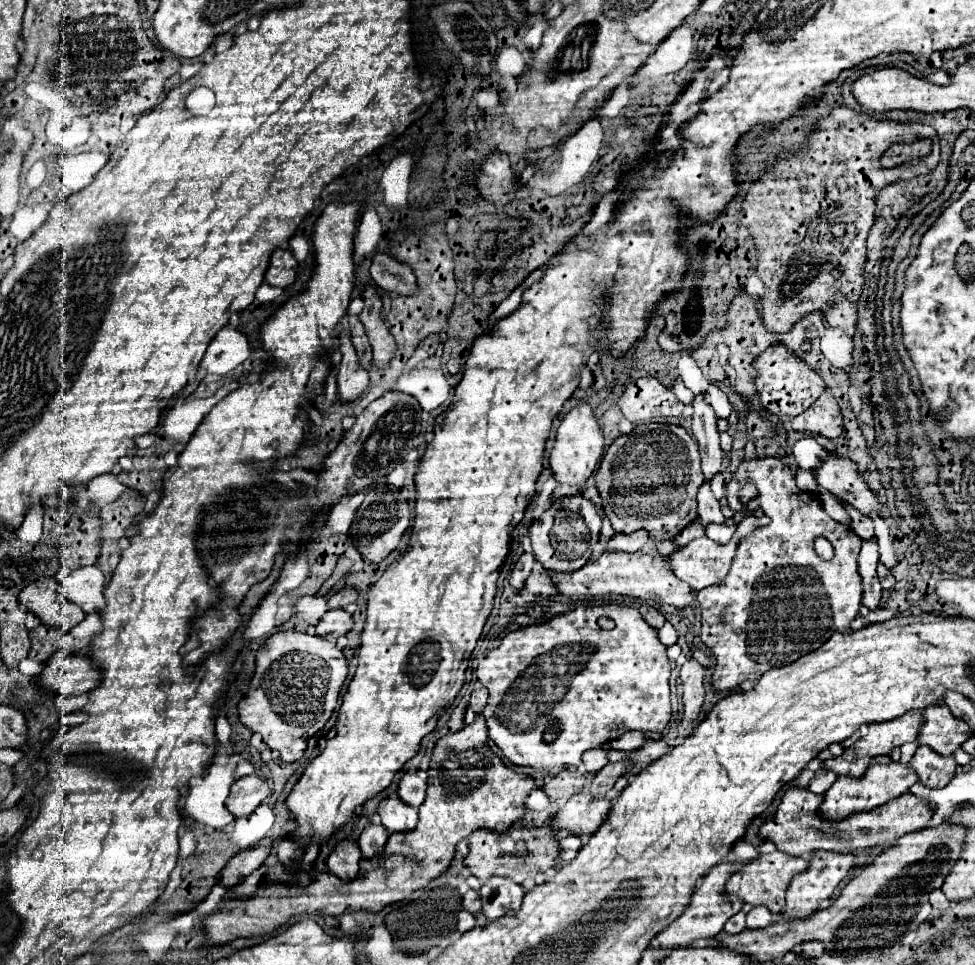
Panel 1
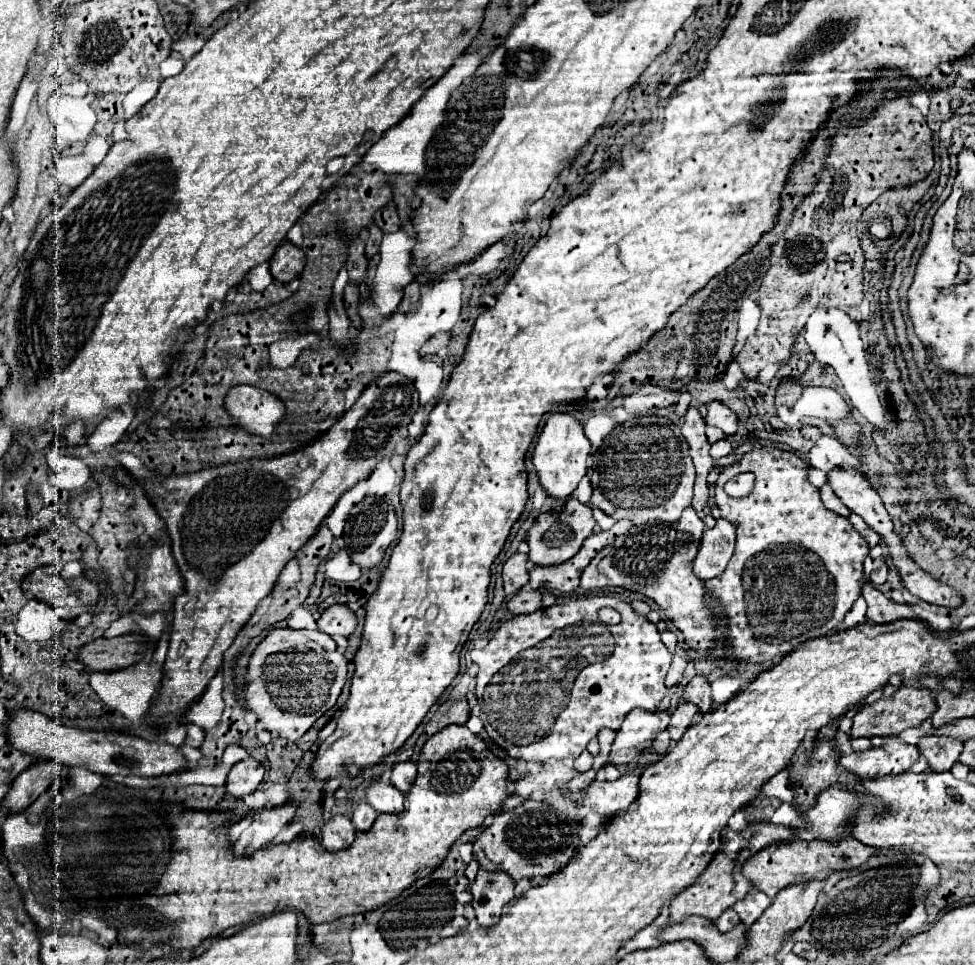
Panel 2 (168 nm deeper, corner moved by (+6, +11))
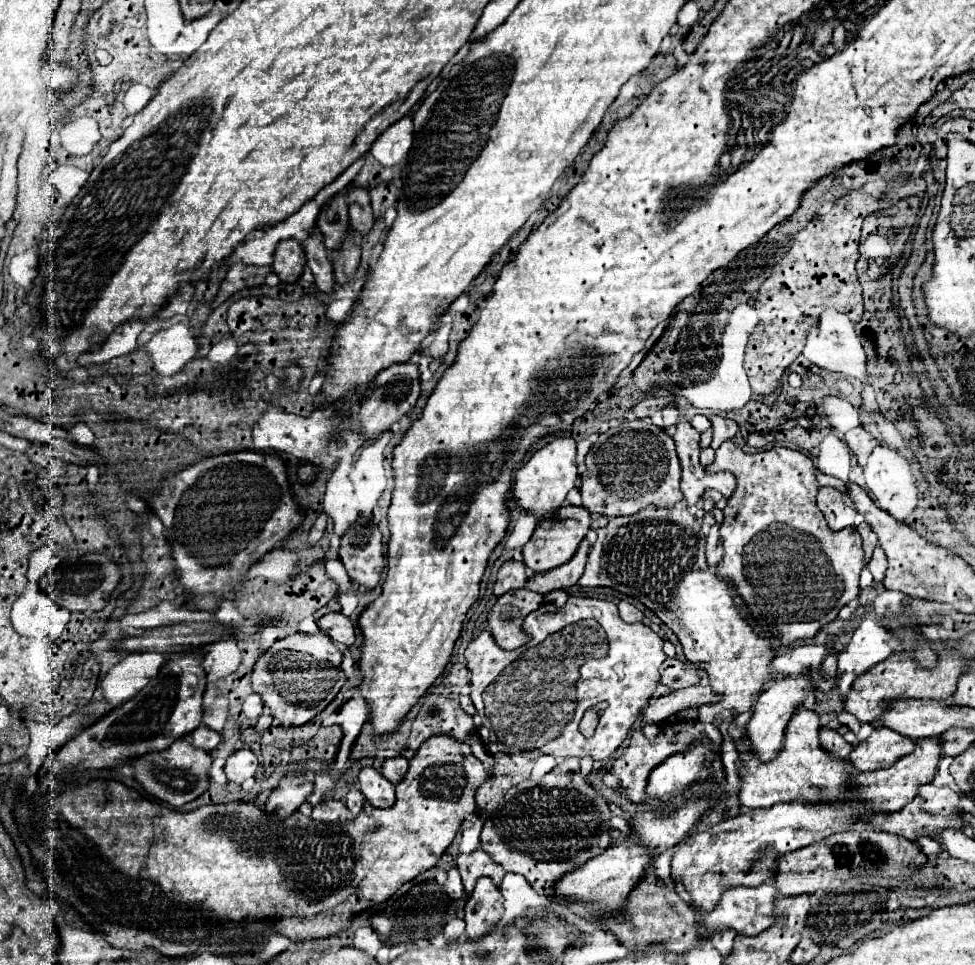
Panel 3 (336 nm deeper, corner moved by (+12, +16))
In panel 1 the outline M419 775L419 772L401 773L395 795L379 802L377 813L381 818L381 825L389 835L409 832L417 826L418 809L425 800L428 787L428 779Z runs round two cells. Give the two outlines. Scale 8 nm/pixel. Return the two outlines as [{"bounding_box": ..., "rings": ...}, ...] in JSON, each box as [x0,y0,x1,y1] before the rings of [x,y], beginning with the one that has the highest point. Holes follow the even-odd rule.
[{"bounding_box":[395,772,428,809],"rings":[[[419,772],[401,773],[398,779],[399,788],[395,793],[395,796],[398,796],[405,804],[416,809],[423,804],[428,787],[428,779],[419,775]]]},{"bounding_box":[377,795,418,835],"rings":[[[395,795],[382,799],[377,813],[381,818],[381,825],[387,829],[389,835],[409,832],[417,826],[418,809],[408,806]]]}]

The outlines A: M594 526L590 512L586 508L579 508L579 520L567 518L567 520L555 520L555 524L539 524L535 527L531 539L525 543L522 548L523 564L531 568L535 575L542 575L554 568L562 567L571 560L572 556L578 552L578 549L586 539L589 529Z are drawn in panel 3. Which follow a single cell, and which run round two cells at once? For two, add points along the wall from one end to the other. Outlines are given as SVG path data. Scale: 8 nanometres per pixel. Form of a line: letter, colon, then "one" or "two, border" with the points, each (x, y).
A: one

